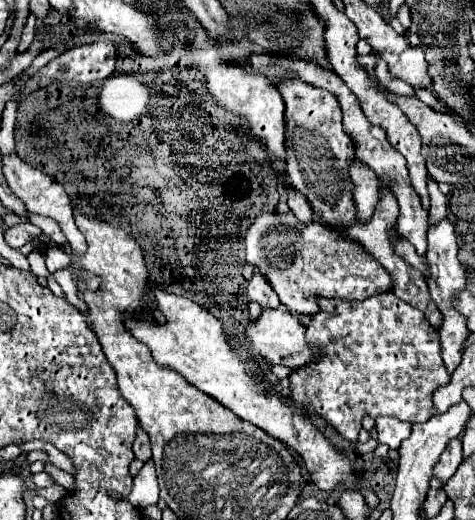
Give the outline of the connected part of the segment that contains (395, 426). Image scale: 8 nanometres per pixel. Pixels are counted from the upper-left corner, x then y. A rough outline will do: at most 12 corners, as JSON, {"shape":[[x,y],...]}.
{"shape":[[377,417],[377,441],[399,449],[411,425],[395,417]]}

